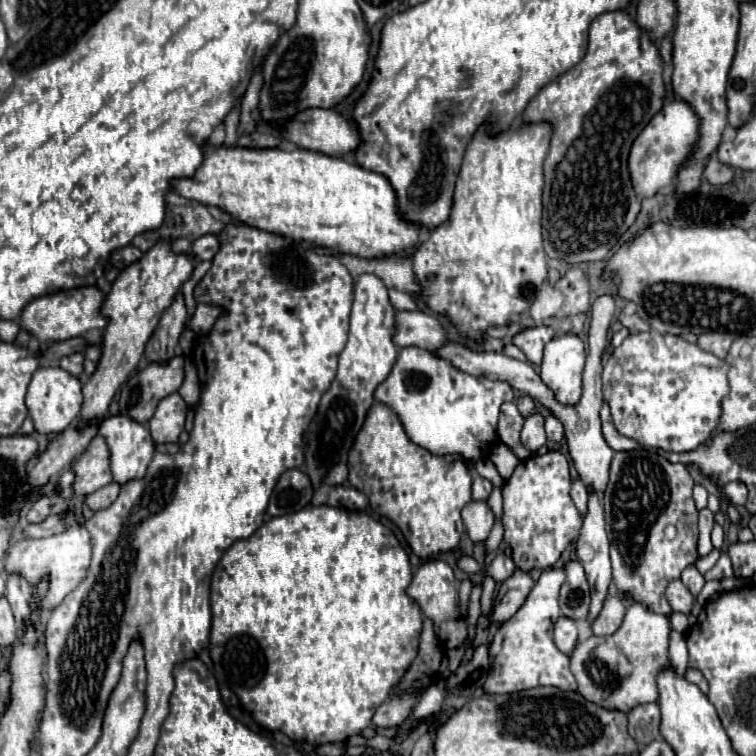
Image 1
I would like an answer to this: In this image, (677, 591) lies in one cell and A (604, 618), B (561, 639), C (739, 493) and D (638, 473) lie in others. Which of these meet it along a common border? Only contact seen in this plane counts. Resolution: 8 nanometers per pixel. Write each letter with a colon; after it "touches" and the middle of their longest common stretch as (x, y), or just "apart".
A: apart
B: apart
C: apart
D: touches (665, 594)

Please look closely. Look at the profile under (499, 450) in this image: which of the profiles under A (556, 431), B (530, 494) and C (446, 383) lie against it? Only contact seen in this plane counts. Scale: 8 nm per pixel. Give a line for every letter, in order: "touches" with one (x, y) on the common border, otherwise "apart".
A: apart
B: touches (513, 470)
C: touches (492, 447)

